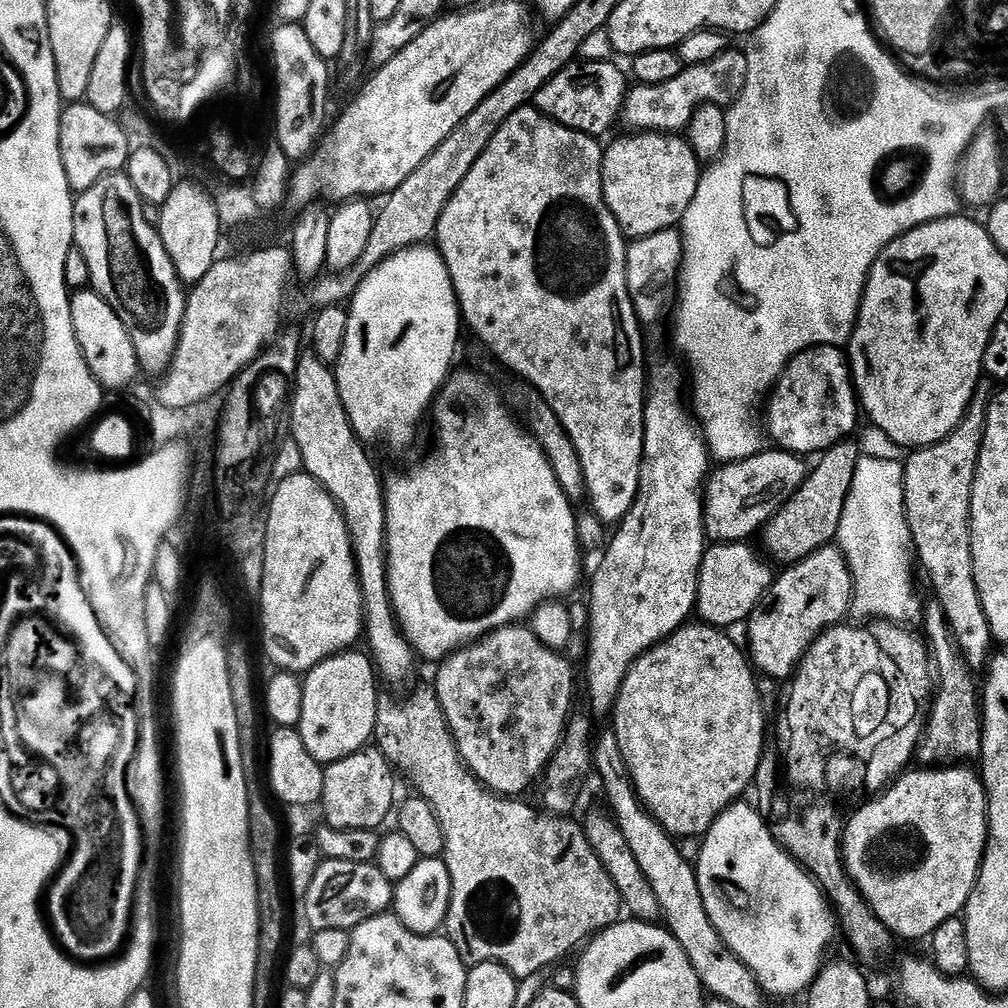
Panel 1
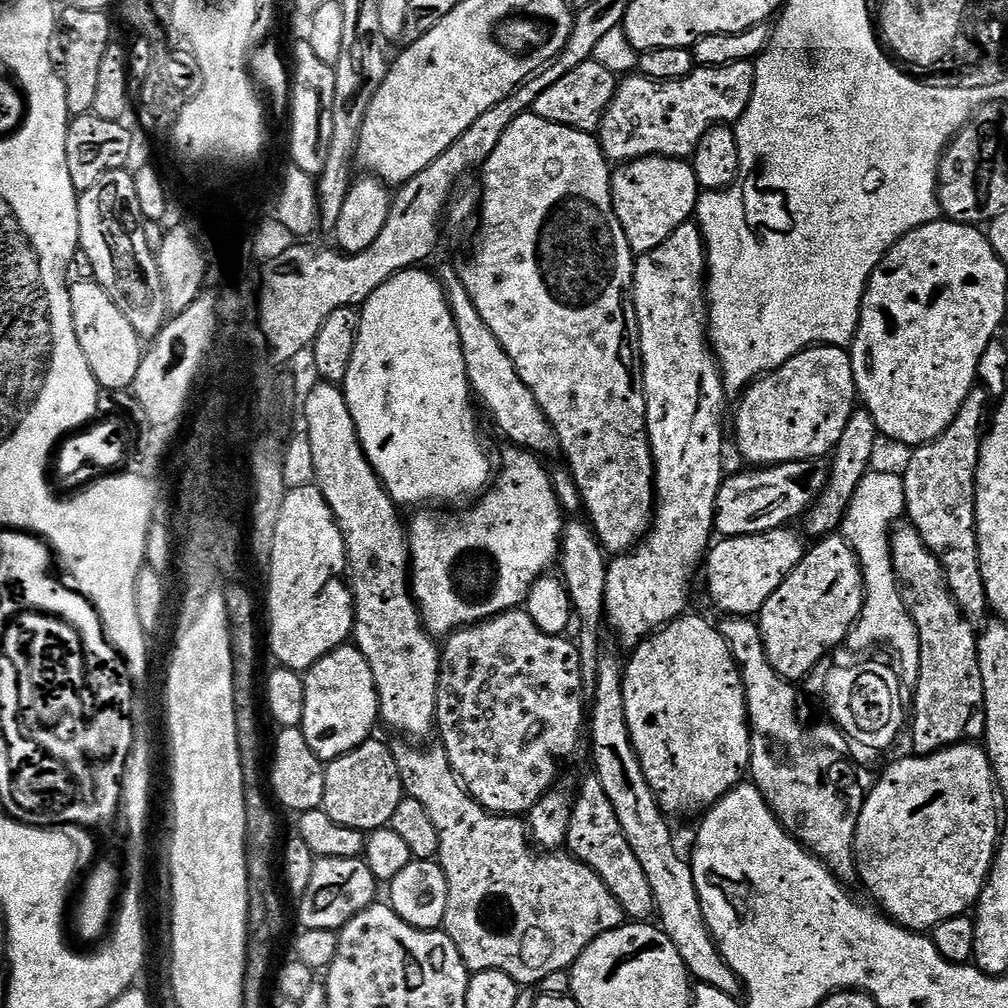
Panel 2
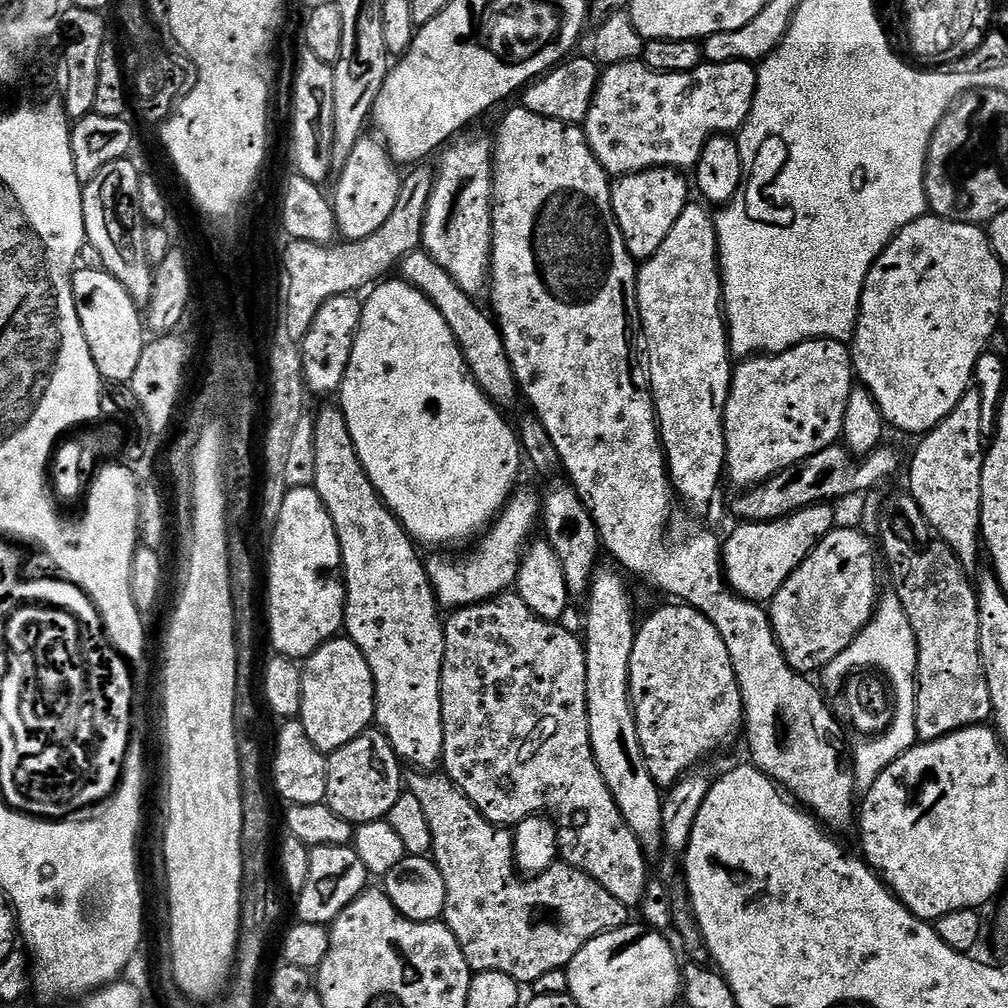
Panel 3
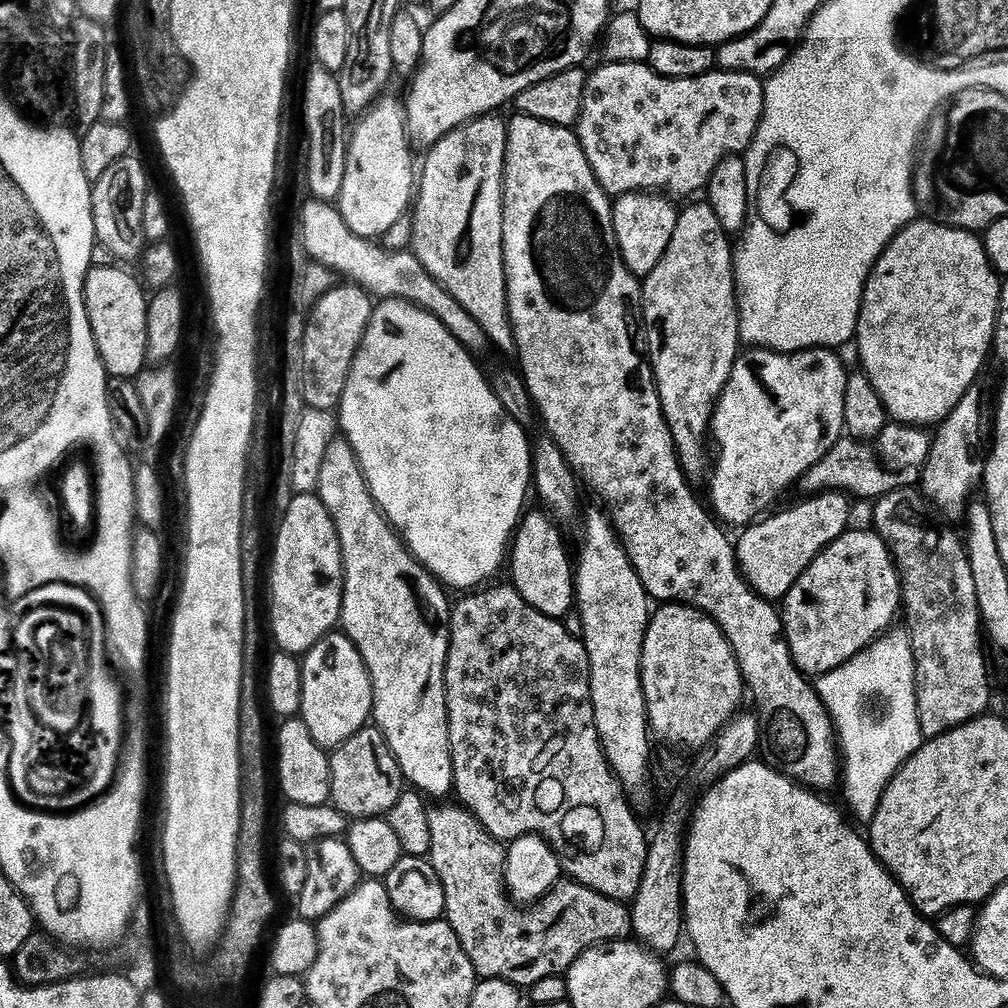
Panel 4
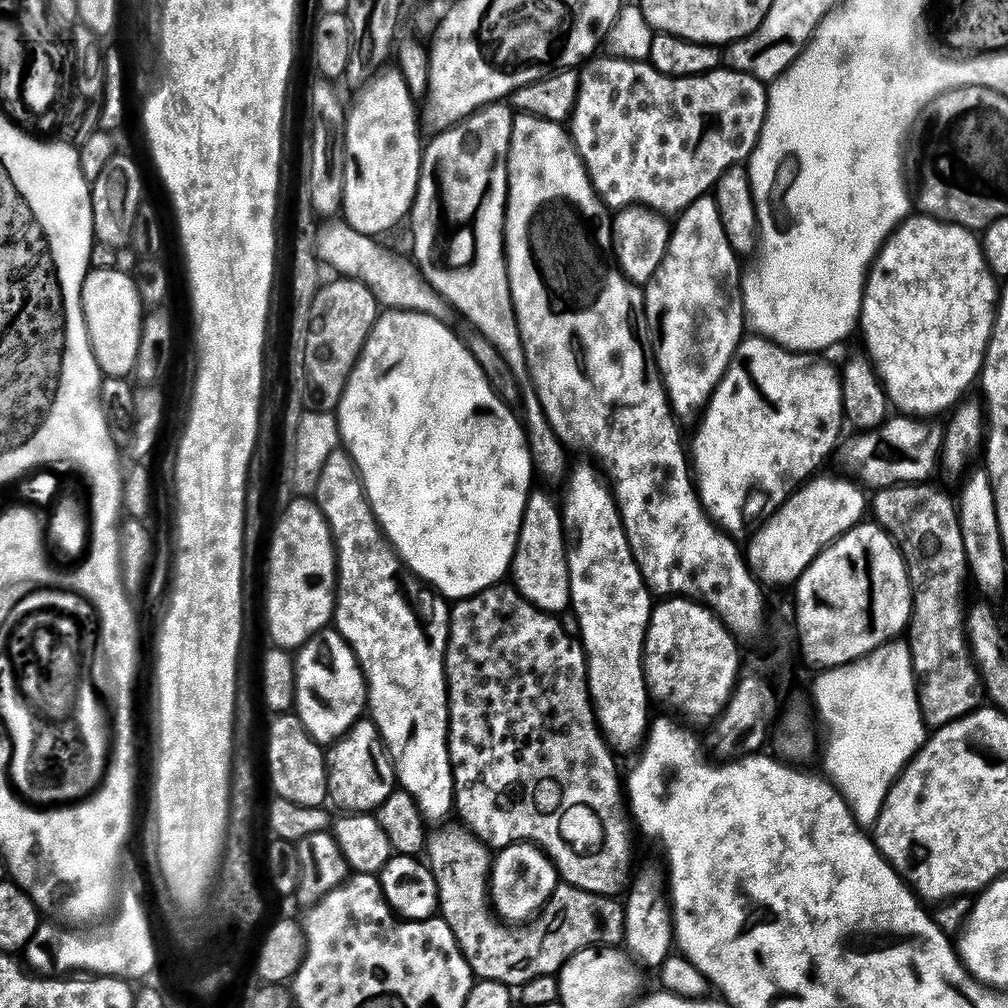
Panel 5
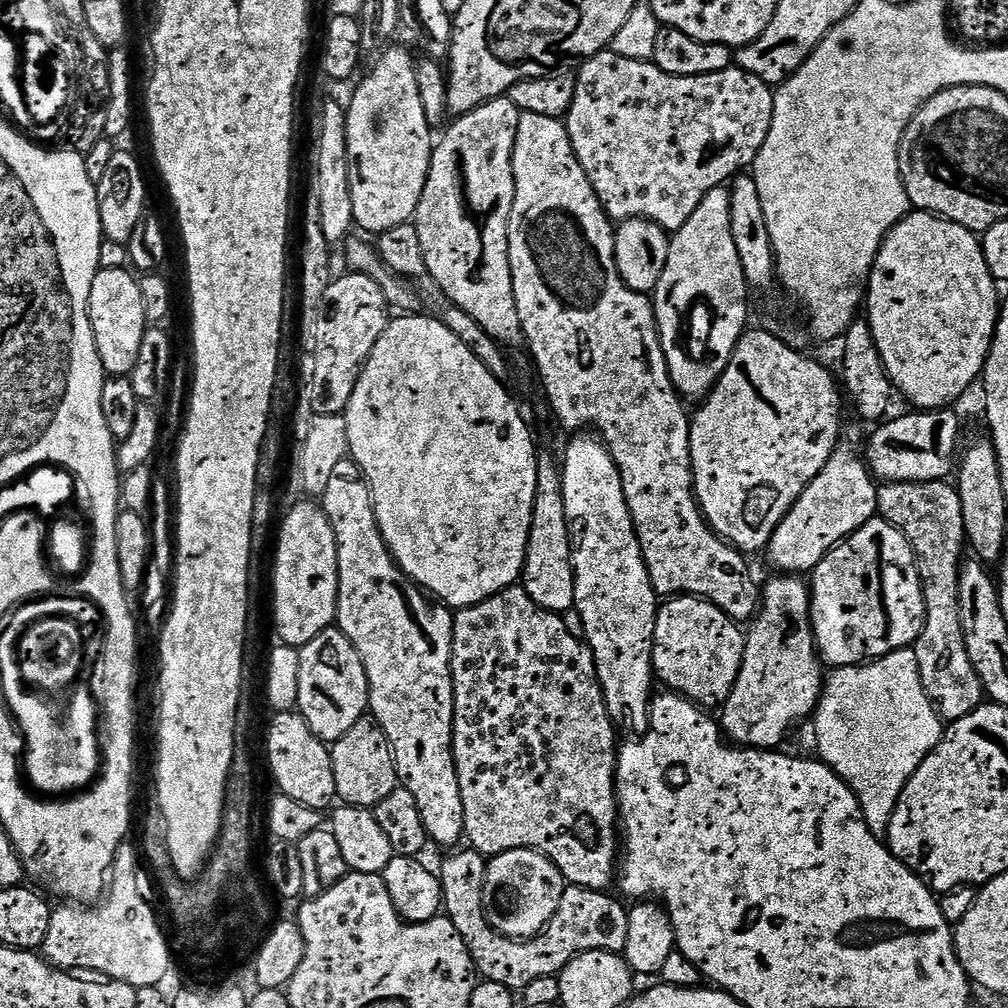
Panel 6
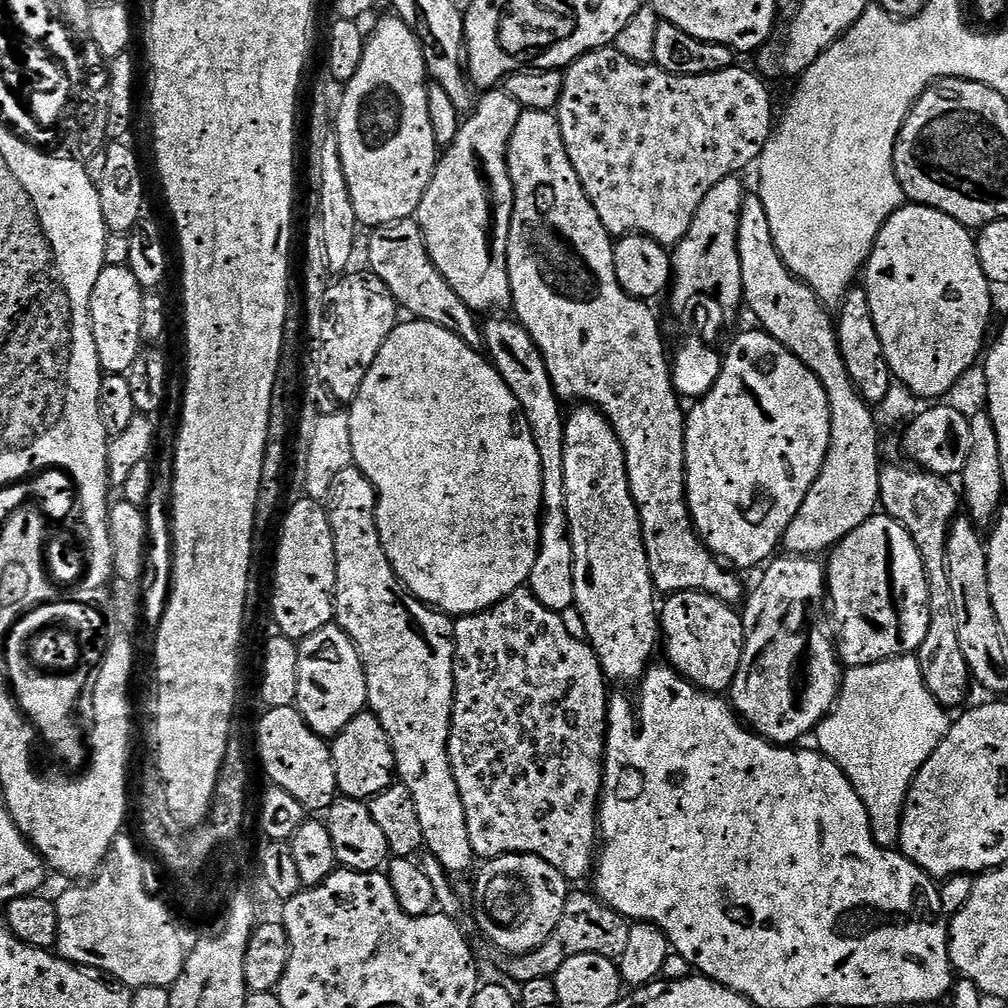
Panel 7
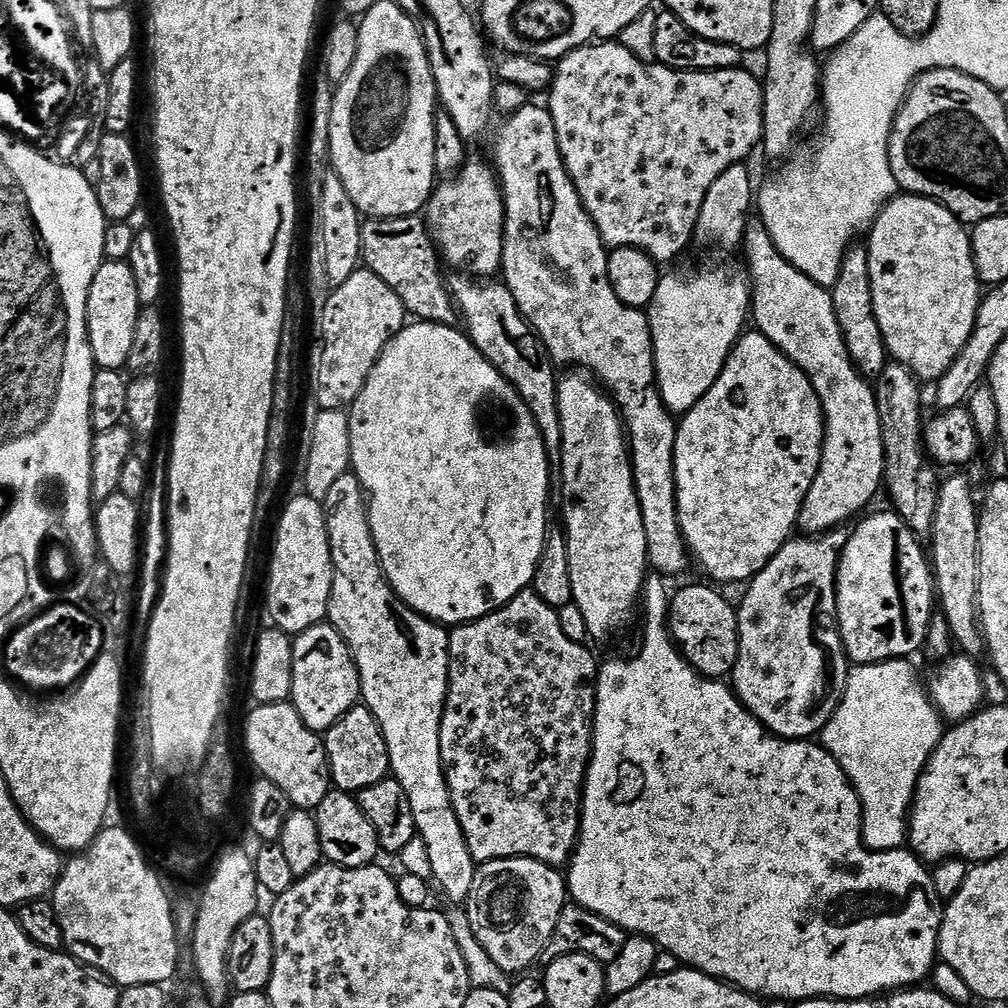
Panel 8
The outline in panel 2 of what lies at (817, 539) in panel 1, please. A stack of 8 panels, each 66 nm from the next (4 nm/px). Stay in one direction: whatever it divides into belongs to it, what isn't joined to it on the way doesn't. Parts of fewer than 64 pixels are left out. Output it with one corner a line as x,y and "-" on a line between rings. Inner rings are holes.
867,410
853,411
850,422
846,422
846,430
842,438
831,453
830,475
824,491
820,493
803,517
802,524
808,527
809,537
810,535
812,538
831,536
843,525
848,507
852,505
854,490
858,490
862,478
873,467
872,455
876,452
876,440
878,441
878,433
876,424
872,421
872,415

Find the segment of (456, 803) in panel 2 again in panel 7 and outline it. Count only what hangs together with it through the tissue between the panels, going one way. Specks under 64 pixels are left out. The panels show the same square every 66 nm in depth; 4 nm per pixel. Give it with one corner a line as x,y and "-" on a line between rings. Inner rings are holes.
569,891
564,913
544,944
532,952
516,954
509,959
512,961
506,964
506,969
510,978
524,984
534,978
555,977
562,962
566,962
566,958
574,958
574,954
602,954
619,961
622,950
626,950
626,941
630,938
630,921
615,912
599,896
588,892

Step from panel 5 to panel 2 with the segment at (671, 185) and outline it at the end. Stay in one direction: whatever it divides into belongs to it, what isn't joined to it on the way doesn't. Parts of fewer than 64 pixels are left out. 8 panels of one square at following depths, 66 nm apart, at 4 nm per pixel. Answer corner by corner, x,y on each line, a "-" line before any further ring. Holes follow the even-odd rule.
739,60
717,68
697,67
681,80
670,80
667,83
647,80
639,74
625,75
617,83
612,101
604,111
604,117
600,119
598,129
600,149
612,162
641,160
644,156
691,157
706,129
713,126
735,125
750,102
755,77
755,67
746,60

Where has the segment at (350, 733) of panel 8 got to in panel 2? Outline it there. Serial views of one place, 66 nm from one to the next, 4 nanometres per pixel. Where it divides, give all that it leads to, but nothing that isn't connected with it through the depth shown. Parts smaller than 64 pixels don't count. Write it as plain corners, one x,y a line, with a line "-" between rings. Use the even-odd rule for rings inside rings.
370,738
353,752
327,761
324,770
326,794
322,809
325,814
338,826
354,828
365,834
391,825
394,810
398,810
398,802
406,795
395,751
376,739

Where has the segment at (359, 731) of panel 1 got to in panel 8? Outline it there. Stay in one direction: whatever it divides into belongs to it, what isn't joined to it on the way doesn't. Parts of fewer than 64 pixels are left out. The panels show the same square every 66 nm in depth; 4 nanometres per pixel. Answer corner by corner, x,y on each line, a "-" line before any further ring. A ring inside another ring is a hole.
325,622
316,624
310,630
299,633
292,642
292,695
290,703
298,710
302,722
317,734
333,728
351,708
357,707
361,699
360,675
348,643
338,634
338,630

